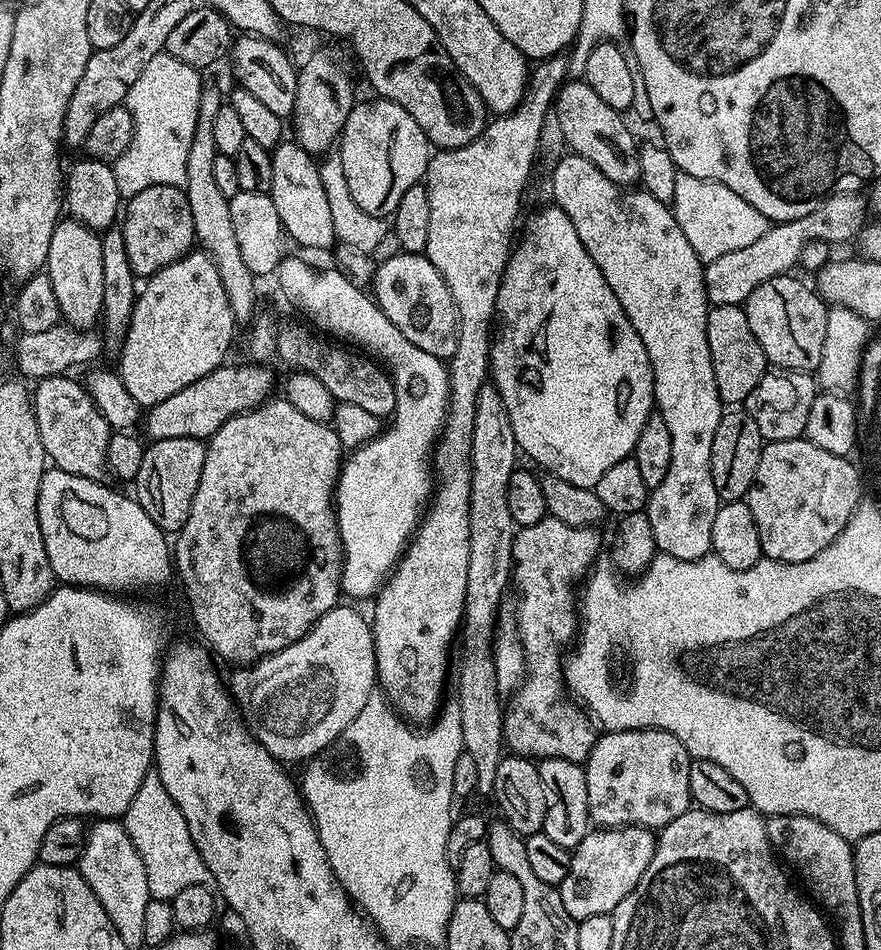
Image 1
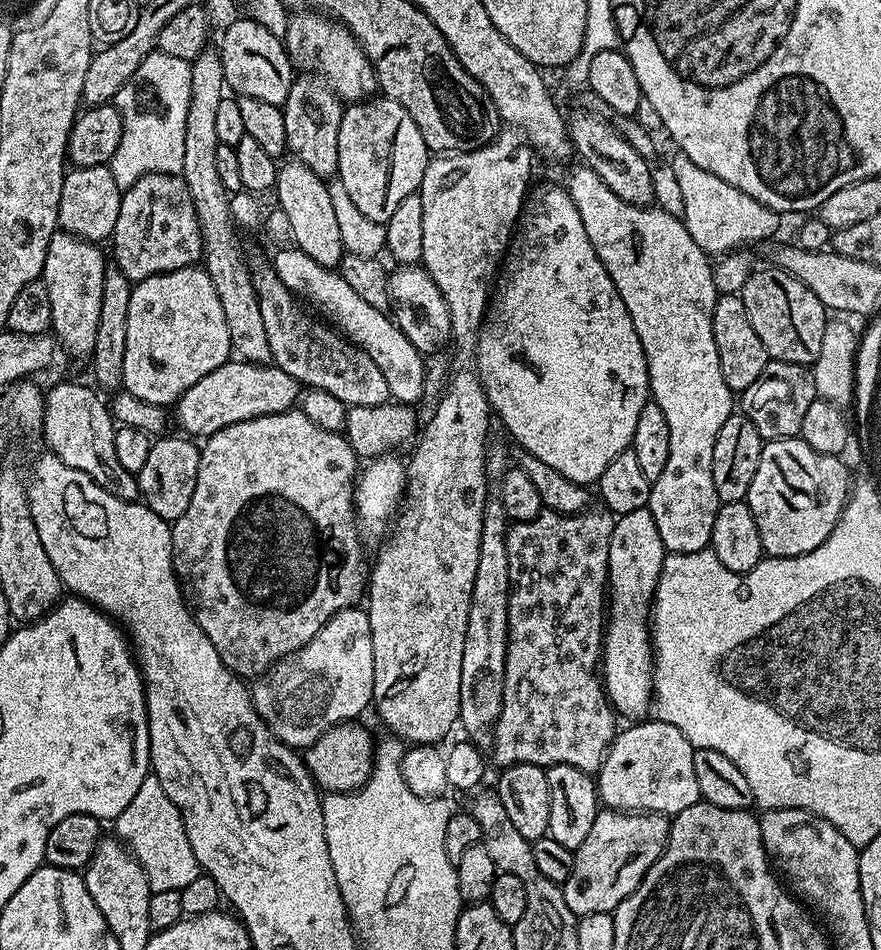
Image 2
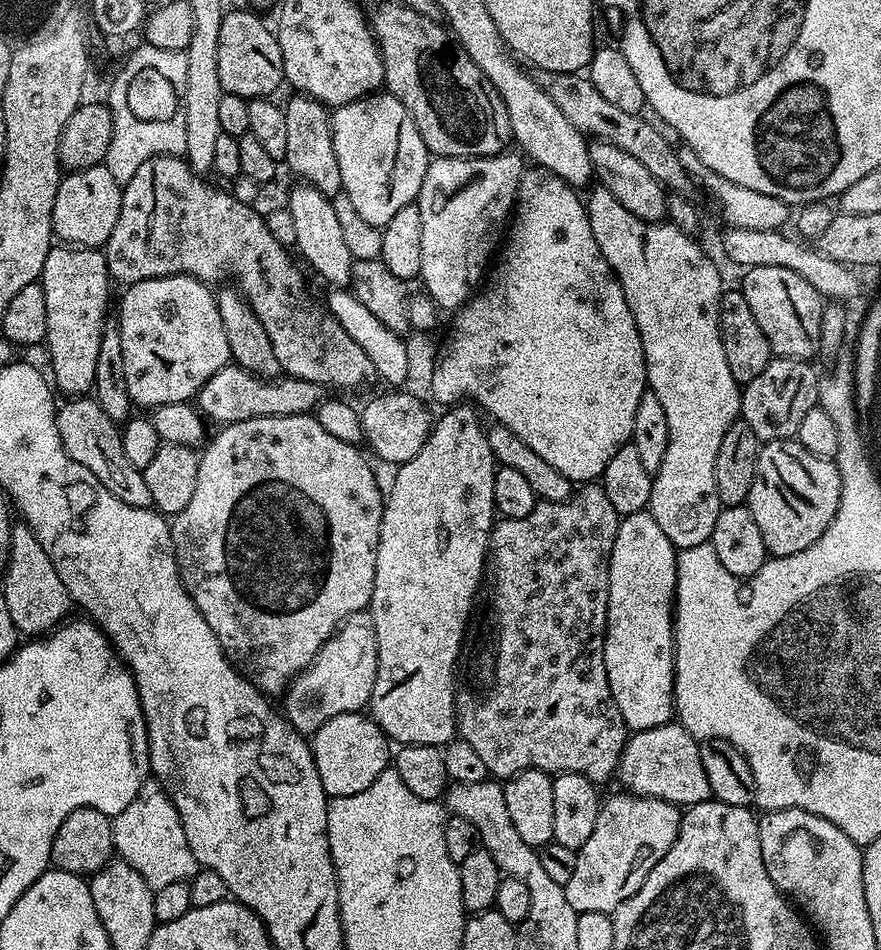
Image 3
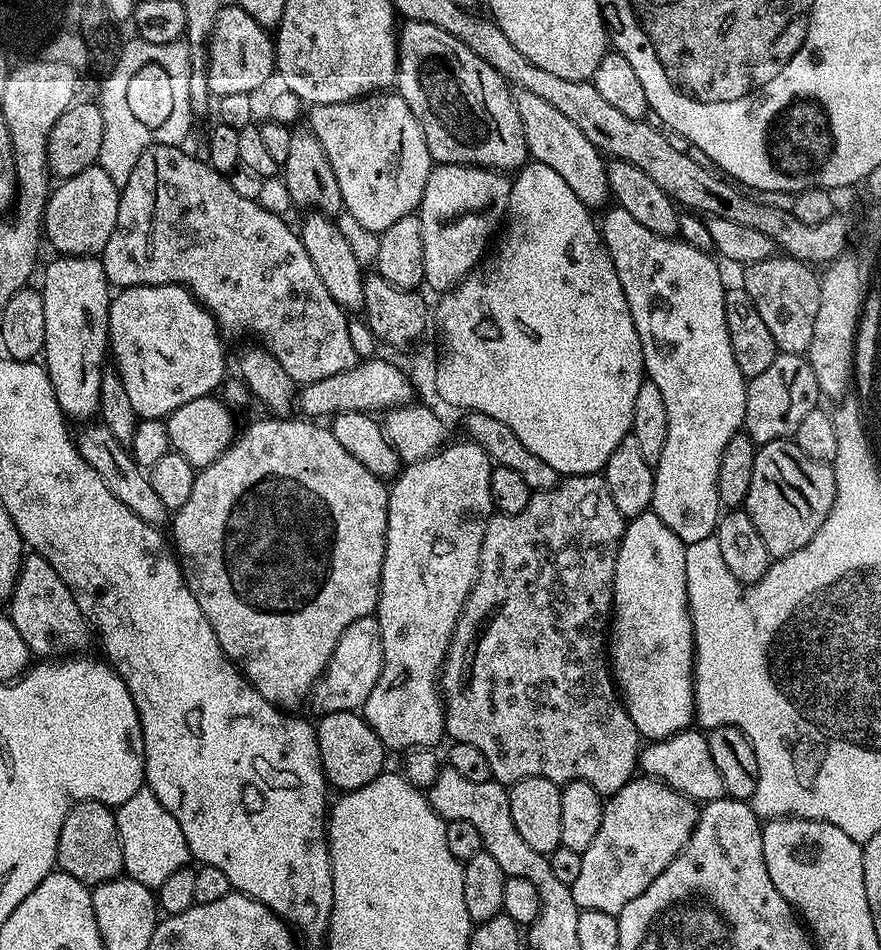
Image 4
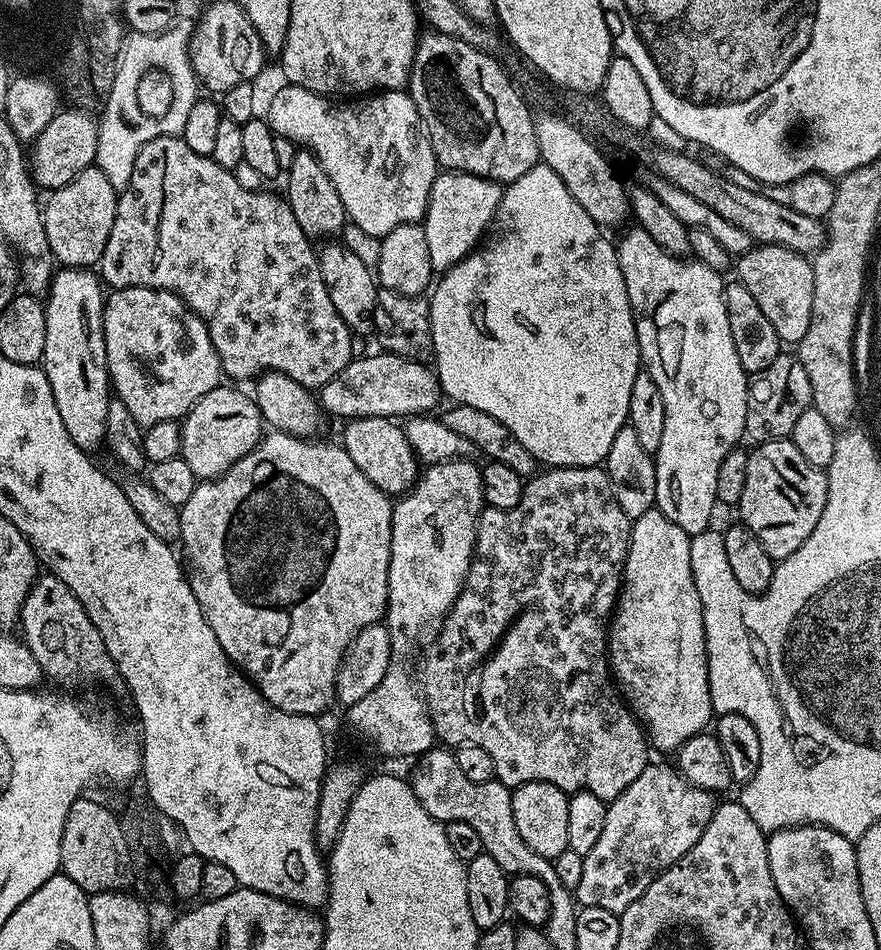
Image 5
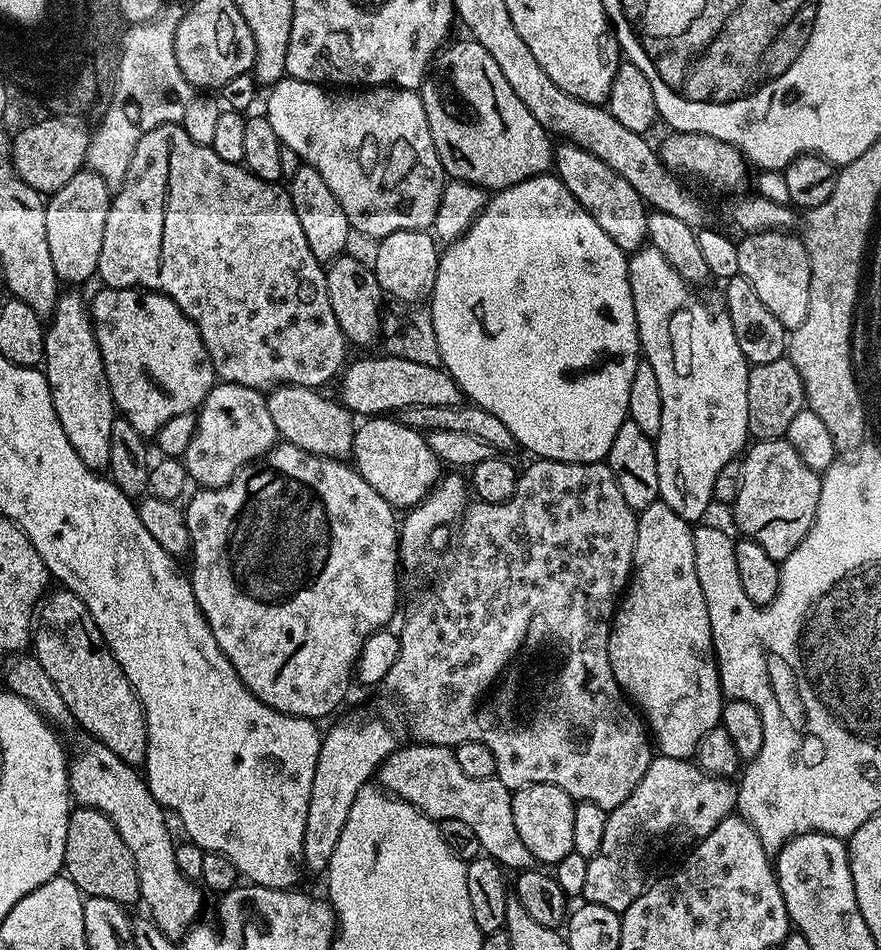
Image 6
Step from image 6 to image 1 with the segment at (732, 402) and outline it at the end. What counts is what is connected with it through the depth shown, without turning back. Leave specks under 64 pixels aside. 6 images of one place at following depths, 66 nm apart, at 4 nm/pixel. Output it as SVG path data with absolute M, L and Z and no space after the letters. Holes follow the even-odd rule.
M567 154L556 164L552 172L552 196L555 207L560 208L574 222L574 230L586 248L586 254L594 258L602 278L614 290L614 298L622 306L626 318L638 330L642 346L650 358L654 374L655 407L670 430L672 452L670 470L659 486L651 489L646 515L657 549L665 556L683 560L701 560L712 552L714 514L718 514L721 498L714 490L714 478L710 470L710 454L714 446L714 430L718 430L720 417L726 408L718 394L718 382L714 382L714 362L710 362L710 342L706 342L706 322L710 303L704 288L705 265L694 254L690 242L678 226L676 216L669 205L658 202L650 193L632 186L615 184L602 174L598 166L577 154Z

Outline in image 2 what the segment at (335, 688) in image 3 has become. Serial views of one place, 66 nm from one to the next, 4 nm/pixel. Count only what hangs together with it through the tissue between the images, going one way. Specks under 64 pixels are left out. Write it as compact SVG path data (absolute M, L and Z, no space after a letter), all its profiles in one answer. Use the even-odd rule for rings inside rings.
M353 606L350 608L343 608L338 610L338 614L334 614L326 622L326 626L322 626L322 630L318 630L318 634L314 634L314 638L306 644L304 648L300 648L299 651L287 656L285 660L280 660L276 664L273 664L271 669L259 677L251 685L250 691L252 693L252 704L258 710L258 714L268 729L272 731L272 735L277 736L286 746L297 750L305 750L312 746L312 744L318 742L320 738L327 731L330 731L332 727L336 727L339 724L346 723L348 721L355 721L360 718L360 715L364 711L369 711L370 705L373 703L372 691L374 690L374 638L370 634L370 618L367 611L363 607Z

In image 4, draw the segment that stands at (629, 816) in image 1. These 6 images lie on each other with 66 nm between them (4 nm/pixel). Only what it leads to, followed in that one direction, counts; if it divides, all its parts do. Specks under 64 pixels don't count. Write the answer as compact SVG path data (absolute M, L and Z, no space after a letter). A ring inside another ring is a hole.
M685 730L664 740L645 743L638 768L643 775L660 780L666 786L697 802L719 800L725 795L722 774L718 774L718 766L714 766L714 758L710 758L708 737L700 730Z

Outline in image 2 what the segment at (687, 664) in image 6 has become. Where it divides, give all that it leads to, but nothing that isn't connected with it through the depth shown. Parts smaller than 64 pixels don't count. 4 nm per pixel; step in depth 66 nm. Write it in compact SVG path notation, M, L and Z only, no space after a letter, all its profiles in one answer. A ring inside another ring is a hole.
M648 507L616 516L614 534L610 534L607 587L610 603L606 608L606 631L602 639L602 679L609 702L628 722L643 721L654 708L650 613L665 555L662 534L658 534L658 526L654 526Z

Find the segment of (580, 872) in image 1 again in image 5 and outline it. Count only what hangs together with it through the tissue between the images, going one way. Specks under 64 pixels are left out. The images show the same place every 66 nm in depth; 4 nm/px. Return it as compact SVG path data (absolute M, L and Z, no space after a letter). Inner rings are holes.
M649 762L608 804L606 826L594 845L584 856L582 882L574 896L583 906L602 906L602 910L625 912L630 902L638 899L661 872L702 838L702 830L716 812L718 800L713 793L694 787L675 767Z

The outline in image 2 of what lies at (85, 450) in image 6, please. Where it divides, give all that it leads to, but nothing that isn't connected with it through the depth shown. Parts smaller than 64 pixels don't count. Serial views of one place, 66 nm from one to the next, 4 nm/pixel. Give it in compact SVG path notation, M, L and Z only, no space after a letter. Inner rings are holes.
M58 230L50 238L50 246L46 250L46 262L44 263L44 275L42 277L46 290L50 290L50 318L52 319L52 327L50 329L51 335L56 337L56 343L61 349L64 348L72 356L84 356L84 358L91 357L94 350L94 337L98 335L98 314L102 310L102 278L104 277L104 265L106 263L106 256L99 252L97 245L90 240L83 240L77 236L72 236L70 233Z

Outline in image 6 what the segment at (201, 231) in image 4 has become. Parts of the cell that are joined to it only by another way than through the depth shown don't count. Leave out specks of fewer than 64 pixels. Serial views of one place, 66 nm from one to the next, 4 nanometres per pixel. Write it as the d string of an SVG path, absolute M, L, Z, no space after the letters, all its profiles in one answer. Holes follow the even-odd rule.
M183 123L163 124L150 130L138 142L130 158L130 170L126 170L126 178L122 186L115 189L108 206L106 231L102 233L102 254L98 254L96 267L96 276L101 280L99 283L110 288L139 288L160 292L170 297L178 310L182 310L182 314L186 314L186 318L190 318L190 322L198 326L198 334L202 334L202 342L210 354L210 362L223 383L261 390L271 390L281 384L323 389L323 384L327 380L335 381L338 373L345 367L346 341L338 326L338 318L334 318L334 306L330 306L330 294L326 290L324 277L325 265L320 264L314 254L310 254L310 245L306 242L306 234L302 234L298 214L294 214L294 202L288 196L287 187L258 178L247 168L218 158L218 154L214 154L207 143L199 144L192 140L191 134L184 127Z

